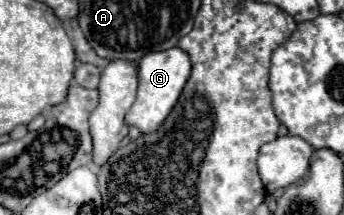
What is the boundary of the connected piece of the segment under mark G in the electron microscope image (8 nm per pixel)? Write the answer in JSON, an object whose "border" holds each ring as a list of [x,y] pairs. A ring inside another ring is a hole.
{"border":[[[171,47],[165,51],[149,53],[141,57],[135,65],[137,65],[137,75],[139,75],[139,91],[137,91],[137,99],[133,107],[129,109],[125,121],[129,125],[135,125],[141,133],[155,131],[165,121],[165,117],[169,115],[169,111],[173,109],[173,105],[179,99],[189,79],[189,73],[191,73],[191,59],[181,47]]]}

